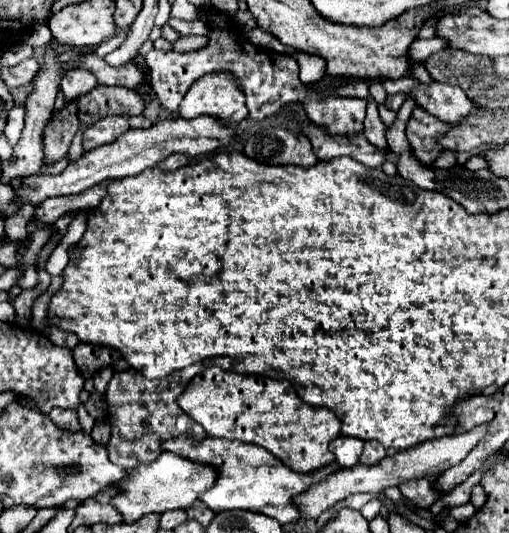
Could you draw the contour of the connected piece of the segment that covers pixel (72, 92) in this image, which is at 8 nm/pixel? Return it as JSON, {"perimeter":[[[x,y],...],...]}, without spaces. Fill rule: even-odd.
{"perimeter":[[[74,69],[74,71],[68,71],[64,77],[62,77],[62,91],[66,95],[66,101],[72,101],[76,99],[78,95],[84,95],[88,93],[94,85],[98,83],[96,75],[92,71],[82,71],[82,69]]]}

